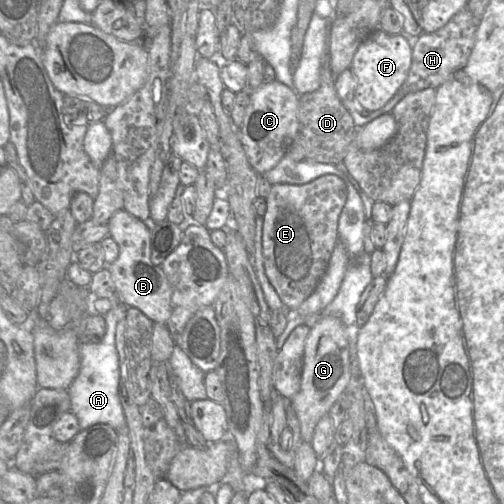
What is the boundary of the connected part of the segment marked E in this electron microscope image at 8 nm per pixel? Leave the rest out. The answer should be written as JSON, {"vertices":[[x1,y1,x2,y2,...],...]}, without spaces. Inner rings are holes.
{"vertices":[[332,174,302,185,272,185,263,216,263,262,271,285,287,309,296,310,324,275,339,241,338,220,346,200,344,181]]}

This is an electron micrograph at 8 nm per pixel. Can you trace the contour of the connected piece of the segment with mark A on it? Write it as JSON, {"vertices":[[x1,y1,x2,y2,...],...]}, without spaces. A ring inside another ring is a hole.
{"vertices":[[115,302,115,305,103,316,106,321,106,333,99,343,80,342,79,373,68,388,71,401,70,411,77,417,81,430,96,424,107,424,117,431,127,429,119,399,120,369,115,345,116,325,121,318,120,303]]}

